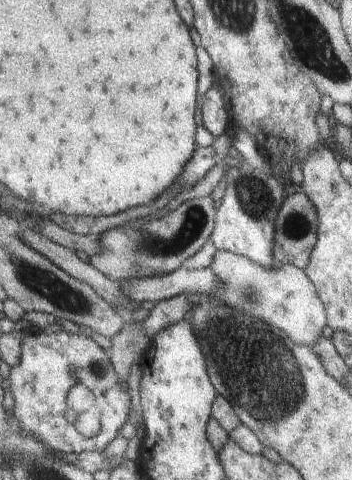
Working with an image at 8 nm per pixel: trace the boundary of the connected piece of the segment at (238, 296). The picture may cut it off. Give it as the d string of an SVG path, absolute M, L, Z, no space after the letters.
M227 250L215 253L211 267L222 279L224 286L219 294L213 292L208 298L219 299L245 315L277 327L295 343L311 346L323 337L323 329L328 326L328 313L315 284L304 269L295 264L266 268L255 260Z

